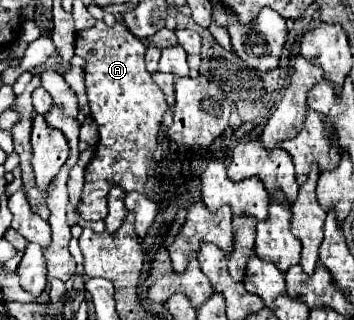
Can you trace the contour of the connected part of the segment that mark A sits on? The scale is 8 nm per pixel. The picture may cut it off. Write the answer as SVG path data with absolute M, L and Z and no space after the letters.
M99 20L93 28L81 30L75 36L75 54L85 58L85 92L91 116L101 136L93 160L85 168L85 186L79 202L83 220L95 222L107 216L107 194L111 186L121 186L125 192L145 192L143 186L147 180L159 178L159 174L147 174L147 170L155 168L159 126L169 106L165 94L145 70L145 50L145 44L127 32L121 22L107 26Z

